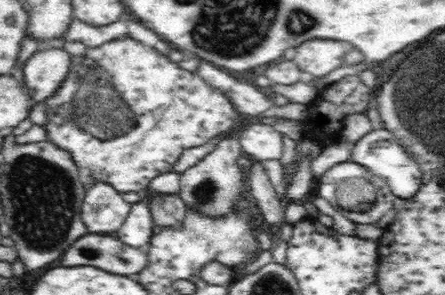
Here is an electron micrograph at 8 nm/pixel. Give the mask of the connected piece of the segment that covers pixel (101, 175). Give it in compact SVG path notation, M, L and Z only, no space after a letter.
M124 36L123 38L108 40L98 47L89 47L83 56L71 55L71 69L67 73L67 79L56 89L56 97L50 97L47 103L43 105L46 108L47 122L43 125L43 128L46 129L47 140L55 142L60 149L66 149L68 153L71 153L72 159L75 161L77 167L88 169L90 179L93 179L95 183L98 183L98 181L107 183L119 193L128 193L128 191L142 193L142 191L147 189L150 181L154 177L158 177L158 175L162 175L163 173L172 172L172 167L176 165L184 149L206 145L216 135L227 135L231 133L243 118L242 114L220 89L208 85L200 75L196 75L192 71L186 71L186 69L180 69L178 63L174 63L166 55L158 53L156 47L158 46L146 46L144 43L138 42L130 36Z

